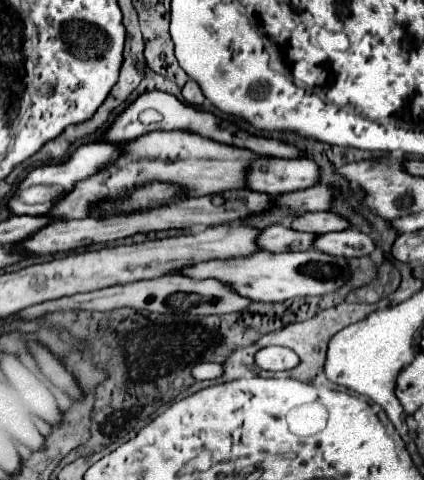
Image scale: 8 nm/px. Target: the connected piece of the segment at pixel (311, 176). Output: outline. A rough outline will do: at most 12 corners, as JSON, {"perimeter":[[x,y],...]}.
{"perimeter":[[259,159],[251,191],[283,195],[313,187],[321,169],[309,159]]}

